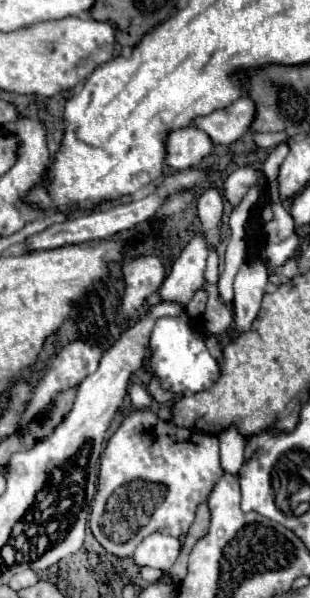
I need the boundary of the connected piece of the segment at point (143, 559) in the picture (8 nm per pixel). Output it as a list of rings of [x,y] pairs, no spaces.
[[[153,533],[141,541],[133,559],[141,567],[153,567],[159,571],[167,571],[175,563],[181,547],[183,543],[177,537],[171,537],[167,533]]]

